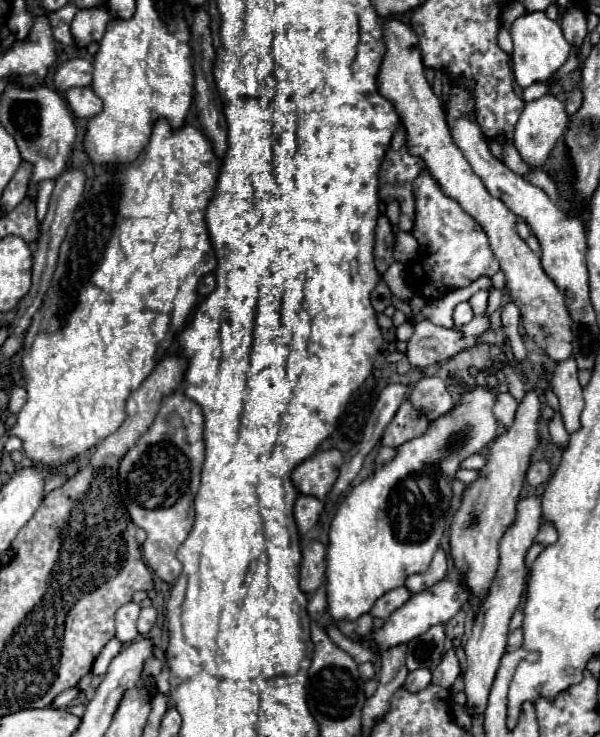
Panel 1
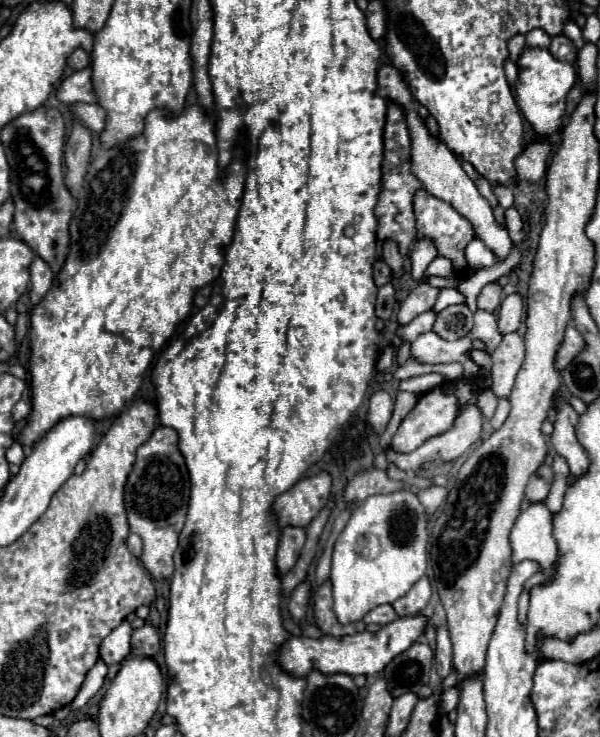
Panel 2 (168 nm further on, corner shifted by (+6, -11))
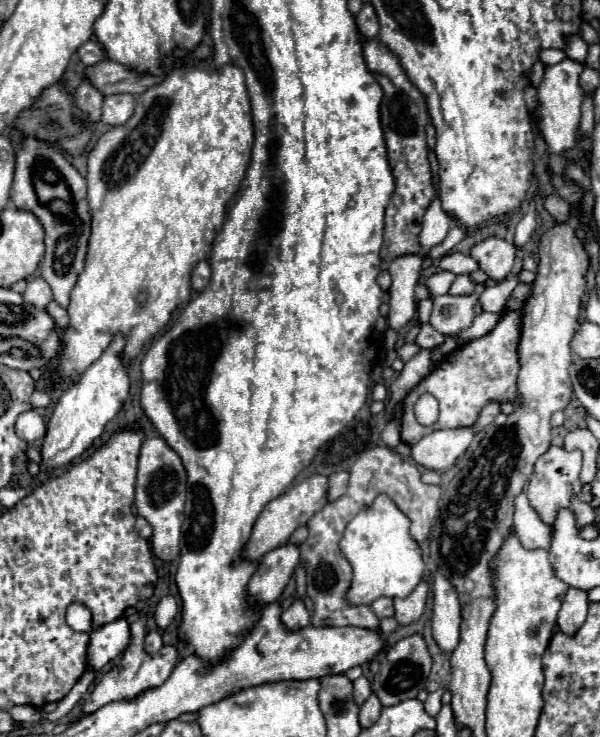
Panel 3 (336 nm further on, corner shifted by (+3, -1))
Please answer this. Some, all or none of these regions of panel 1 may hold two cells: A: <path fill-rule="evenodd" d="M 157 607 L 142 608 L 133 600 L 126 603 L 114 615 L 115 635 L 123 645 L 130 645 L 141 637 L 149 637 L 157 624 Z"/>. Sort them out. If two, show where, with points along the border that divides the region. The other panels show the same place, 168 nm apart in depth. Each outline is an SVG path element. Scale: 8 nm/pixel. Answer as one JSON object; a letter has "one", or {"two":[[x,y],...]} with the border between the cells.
{"A":{"two":[[141,607],[135,624],[135,628],[141,636]]}}

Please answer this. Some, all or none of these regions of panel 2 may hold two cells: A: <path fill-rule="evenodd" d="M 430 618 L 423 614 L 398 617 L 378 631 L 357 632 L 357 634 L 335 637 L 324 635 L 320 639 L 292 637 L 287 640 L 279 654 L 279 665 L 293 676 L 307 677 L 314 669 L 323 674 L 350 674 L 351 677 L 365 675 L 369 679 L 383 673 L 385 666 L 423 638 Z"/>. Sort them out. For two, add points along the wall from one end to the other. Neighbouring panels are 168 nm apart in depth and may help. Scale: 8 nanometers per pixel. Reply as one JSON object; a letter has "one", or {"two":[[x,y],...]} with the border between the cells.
{"A":"one"}

